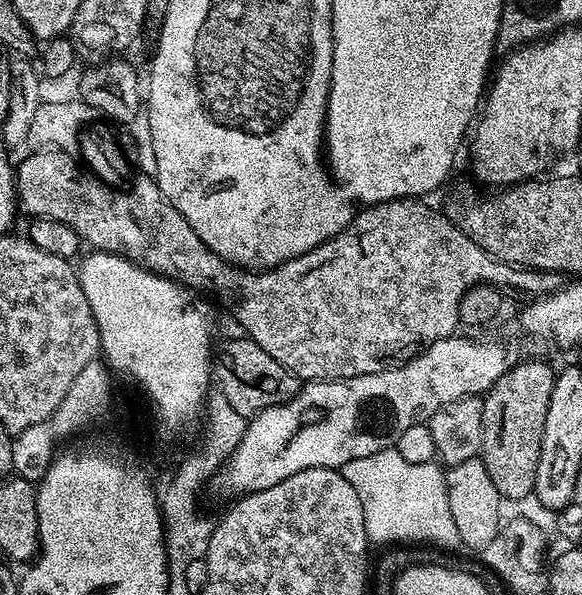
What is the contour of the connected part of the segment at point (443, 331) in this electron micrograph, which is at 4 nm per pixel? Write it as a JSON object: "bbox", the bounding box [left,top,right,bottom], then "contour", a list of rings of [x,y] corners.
{"bbox":[16,150,566,382],"contour":[[[34,150],[29,154],[31,156],[24,157],[22,161],[17,161],[16,164],[18,207],[23,213],[27,212],[30,216],[47,216],[48,219],[55,220],[58,224],[67,224],[84,243],[91,244],[89,246],[91,249],[123,256],[126,260],[138,264],[149,272],[157,272],[160,276],[177,278],[180,284],[191,290],[196,292],[197,290],[200,292],[215,292],[216,295],[223,296],[226,300],[238,300],[238,324],[246,331],[243,333],[245,333],[249,340],[256,342],[256,346],[260,346],[260,350],[272,354],[272,358],[276,358],[276,362],[280,362],[280,366],[287,368],[291,376],[297,376],[299,381],[302,382],[309,382],[311,380],[347,380],[348,378],[363,376],[364,374],[386,372],[390,368],[399,368],[402,364],[408,363],[409,360],[416,359],[421,352],[425,352],[427,348],[430,348],[436,342],[446,340],[459,331],[458,311],[460,310],[460,302],[464,298],[466,291],[470,288],[475,288],[477,284],[489,284],[507,297],[530,296],[526,298],[541,298],[558,292],[566,282],[563,273],[537,272],[534,268],[520,268],[517,264],[505,264],[502,260],[497,260],[495,256],[489,256],[483,248],[476,246],[476,242],[472,242],[472,238],[468,238],[468,234],[464,234],[458,229],[457,224],[450,219],[449,215],[442,213],[441,216],[436,209],[429,208],[426,202],[418,198],[389,200],[383,204],[372,204],[363,207],[361,209],[362,213],[359,216],[357,213],[351,219],[346,229],[336,233],[332,239],[325,240],[323,244],[316,246],[312,251],[287,260],[286,263],[280,264],[276,268],[258,270],[251,274],[249,271],[230,264],[226,260],[221,260],[213,250],[208,246],[204,246],[204,242],[196,234],[196,230],[192,230],[192,226],[188,226],[184,214],[180,214],[180,210],[176,210],[176,206],[172,206],[172,202],[168,202],[168,198],[164,198],[158,181],[153,175],[135,175],[129,187],[125,190],[119,190],[117,188],[109,188],[97,176],[83,170],[80,167],[79,161],[71,153],[57,150]]]}

